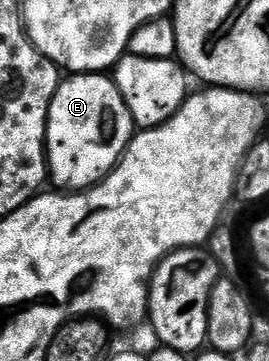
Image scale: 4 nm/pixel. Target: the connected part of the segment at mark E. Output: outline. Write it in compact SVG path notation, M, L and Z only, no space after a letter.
M105 73L66 76L53 96L45 136L45 152L49 159L49 177L52 184L54 181L57 184L54 186L61 191L80 191L99 184L117 166L134 136L135 126L131 111L127 111L127 103L123 103L123 95L119 95L119 87L112 76Z

